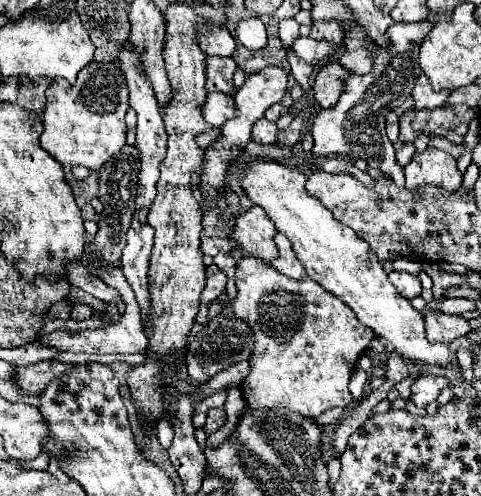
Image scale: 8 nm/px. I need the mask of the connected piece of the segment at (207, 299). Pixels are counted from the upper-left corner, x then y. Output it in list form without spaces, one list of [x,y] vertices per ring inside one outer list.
[[[220,270],[220,272],[216,272],[214,276],[208,276],[206,278],[206,288],[202,290],[202,298],[200,298],[200,302],[202,304],[212,304],[222,292],[224,292],[224,288],[226,288],[226,274]]]

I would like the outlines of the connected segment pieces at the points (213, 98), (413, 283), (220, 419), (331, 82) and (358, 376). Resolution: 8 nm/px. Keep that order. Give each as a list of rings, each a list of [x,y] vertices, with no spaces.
[[[212,92],[202,104],[202,114],[212,126],[222,126],[230,116],[234,116],[234,98],[224,92]]]
[[[394,270],[394,272],[388,274],[388,280],[394,284],[394,288],[396,288],[404,298],[412,300],[412,298],[420,296],[422,284],[420,284],[420,280],[418,280],[416,276],[412,276],[412,274],[408,274],[408,272],[396,272],[396,270]]]
[[[212,408],[212,410],[208,410],[208,418],[206,418],[206,424],[204,424],[204,432],[206,434],[214,434],[224,422],[226,422],[224,408]]]
[[[330,60],[314,78],[314,96],[322,108],[332,108],[344,92],[344,82],[350,76],[338,60]]]
[[[357,368],[353,370],[348,387],[354,400],[361,400],[364,388],[368,383],[369,376],[366,372]]]

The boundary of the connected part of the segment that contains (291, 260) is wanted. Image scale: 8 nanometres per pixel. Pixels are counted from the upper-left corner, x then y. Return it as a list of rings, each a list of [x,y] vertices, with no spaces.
[[[280,232],[274,236],[276,240],[276,248],[278,248],[278,258],[274,260],[274,264],[270,264],[274,270],[278,270],[280,274],[294,278],[294,280],[304,280],[306,278],[306,270],[302,266],[302,262],[296,258],[292,244],[286,236],[282,236]]]

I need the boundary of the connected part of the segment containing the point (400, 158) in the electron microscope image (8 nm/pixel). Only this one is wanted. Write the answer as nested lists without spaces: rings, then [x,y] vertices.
[[[414,144],[404,145],[400,150],[396,152],[397,161],[402,168],[404,168],[411,161],[414,153]]]

